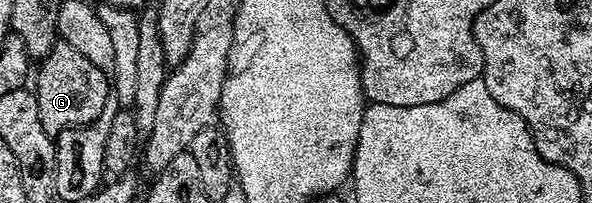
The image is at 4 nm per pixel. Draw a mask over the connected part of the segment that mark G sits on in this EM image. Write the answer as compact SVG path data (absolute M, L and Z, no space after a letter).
M57 40L51 51L39 62L39 69L34 73L32 90L38 99L38 115L46 133L55 138L61 131L73 129L80 125L91 125L105 110L106 99L112 96L109 74L91 63L76 47L65 41Z

